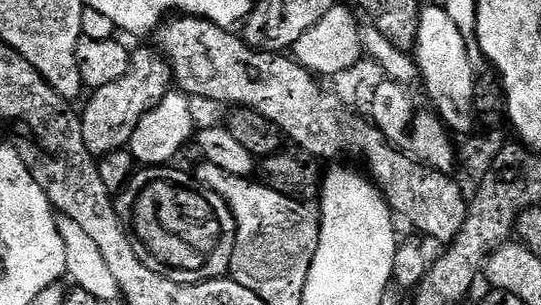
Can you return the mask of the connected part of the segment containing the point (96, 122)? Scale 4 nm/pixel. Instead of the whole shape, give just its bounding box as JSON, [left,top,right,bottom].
[81,47,172,158]

